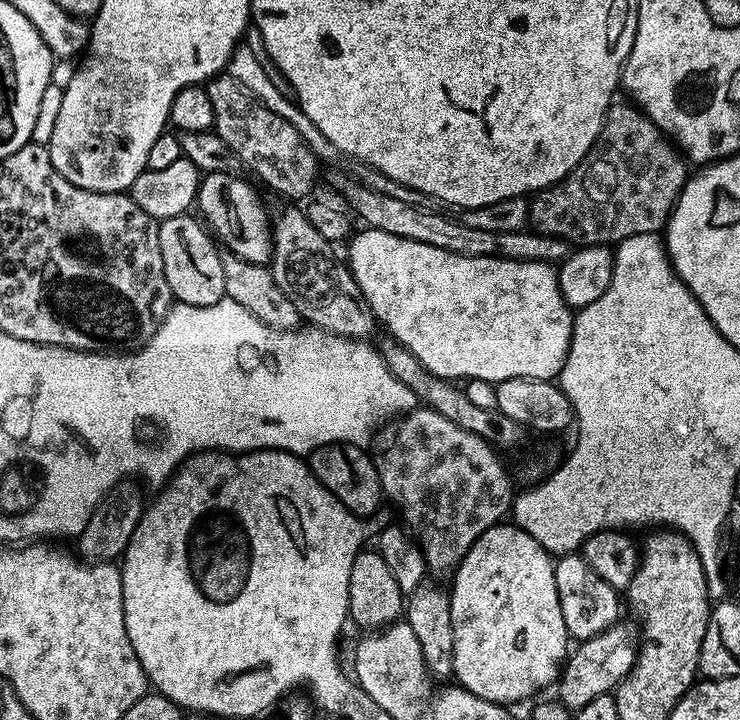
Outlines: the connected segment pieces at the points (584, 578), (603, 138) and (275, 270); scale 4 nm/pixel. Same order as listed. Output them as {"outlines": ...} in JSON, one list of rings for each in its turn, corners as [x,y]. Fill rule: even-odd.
{"outlines":[[[[561,555],[555,561],[555,566],[554,582],[558,586],[558,602],[562,606],[562,622],[566,622],[566,630],[573,641],[579,642],[594,638],[621,619],[620,604],[622,608],[622,600],[621,597],[620,600],[616,597],[619,596],[617,589],[612,588],[610,582],[602,582],[602,578],[598,578],[598,574],[594,574],[593,567],[590,566],[590,562],[584,560],[583,555]]],[[[612,103],[602,130],[586,158],[582,158],[582,162],[578,162],[566,178],[531,197],[528,218],[535,231],[567,240],[572,246],[615,246],[634,234],[659,233],[667,225],[672,208],[688,181],[690,168],[679,147],[657,128],[653,120],[639,108],[628,104]]],[[[288,204],[283,214],[273,219],[273,247],[270,261],[272,277],[278,282],[282,294],[286,294],[290,302],[294,302],[301,317],[311,327],[321,328],[323,332],[330,332],[334,336],[348,336],[351,340],[368,338],[368,335],[378,328],[378,321],[370,310],[362,290],[353,279],[351,269],[343,261],[338,262],[333,250],[335,247],[310,225],[307,213],[302,208],[294,206],[297,205]]]]}

